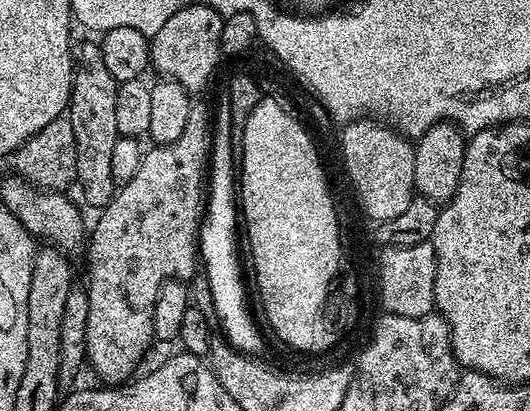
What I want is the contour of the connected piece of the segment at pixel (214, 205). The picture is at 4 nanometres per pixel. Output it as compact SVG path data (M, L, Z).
M221 164L219 174L208 171L207 178L217 182L207 182L207 199L203 220L199 228L200 261L205 266L207 284L215 310L215 320L224 332L224 339L244 354L262 355L265 340L247 308L247 292L241 276L241 262L237 248L237 228L239 229L239 204L237 201L237 176L230 164Z

